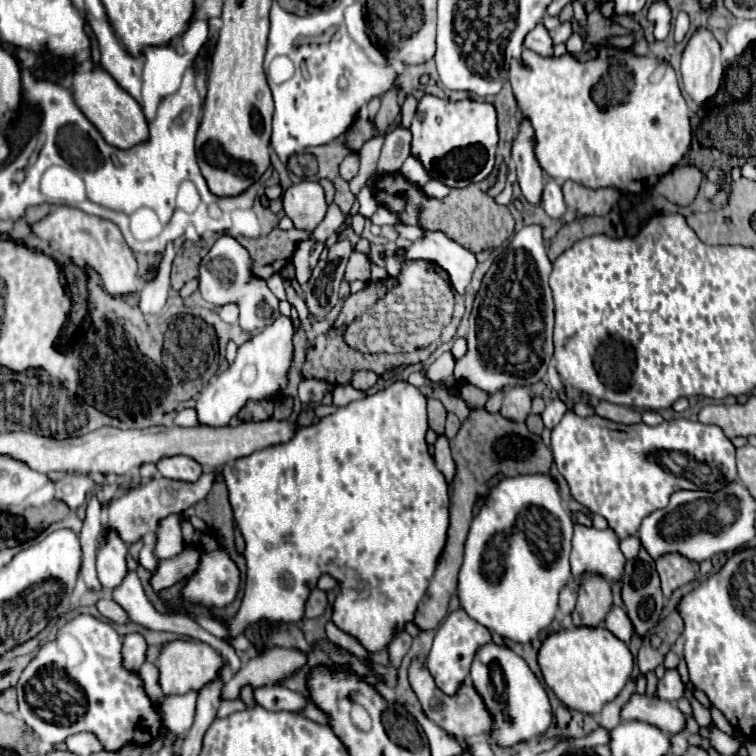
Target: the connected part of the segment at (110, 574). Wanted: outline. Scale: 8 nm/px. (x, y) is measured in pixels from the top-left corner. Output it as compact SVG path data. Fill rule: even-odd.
M108 535L108 543L104 543L104 547L98 547L96 567L102 587L116 589L122 583L122 579L128 573L126 555L128 555L128 547L124 547L124 543L116 539L116 535Z

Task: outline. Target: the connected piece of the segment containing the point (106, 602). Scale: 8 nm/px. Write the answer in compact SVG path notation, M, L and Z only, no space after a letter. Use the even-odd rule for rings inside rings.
M100 599L98 601L98 611L112 623L130 623L128 613L112 599Z

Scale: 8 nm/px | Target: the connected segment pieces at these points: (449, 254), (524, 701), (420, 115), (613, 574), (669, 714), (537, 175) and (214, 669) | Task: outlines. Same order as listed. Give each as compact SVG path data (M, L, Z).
M424 231L424 239L420 243L414 243L404 253L394 257L394 265L386 265L390 277L398 277L404 261L416 261L424 259L442 271L448 273L452 289L456 293L464 293L464 289L470 285L472 273L476 269L476 257L468 249L460 247L452 239L448 239L440 231Z
M486 643L478 653L470 669L472 687L482 697L488 713L492 715L490 737L500 747L514 747L524 741L534 741L546 735L554 715L548 701L548 693L540 679L532 673L528 663L512 649L496 643Z
M424 95L410 125L410 153L424 165L430 179L436 179L452 189L464 189L480 183L494 169L498 147L496 109L484 101L444 101L434 95Z
M574 523L574 537L572 537L572 577L580 581L584 573L594 573L606 579L610 585L622 579L626 557L620 551L616 533L608 529L586 527Z
M634 693L632 699L624 705L622 717L628 721L638 719L656 725L668 735L676 735L686 729L686 715L676 705L662 701L658 697L646 697L638 693Z
M528 123L520 125L520 133L512 147L512 161L516 165L516 175L522 195L526 197L528 203L540 205L544 189L544 173L540 171L540 165L536 163L532 151L532 127L528 127Z
M172 641L164 647L158 657L158 671L160 671L160 685L166 695L184 695L188 691L200 691L210 681L218 679L220 669L226 667L224 657L206 643L198 641Z

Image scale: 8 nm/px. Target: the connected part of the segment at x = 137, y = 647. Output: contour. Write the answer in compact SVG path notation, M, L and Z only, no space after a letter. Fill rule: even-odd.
M132 633L124 637L124 647L122 647L122 657L124 657L124 667L130 671L138 671L142 663L146 661L146 639L140 633Z

